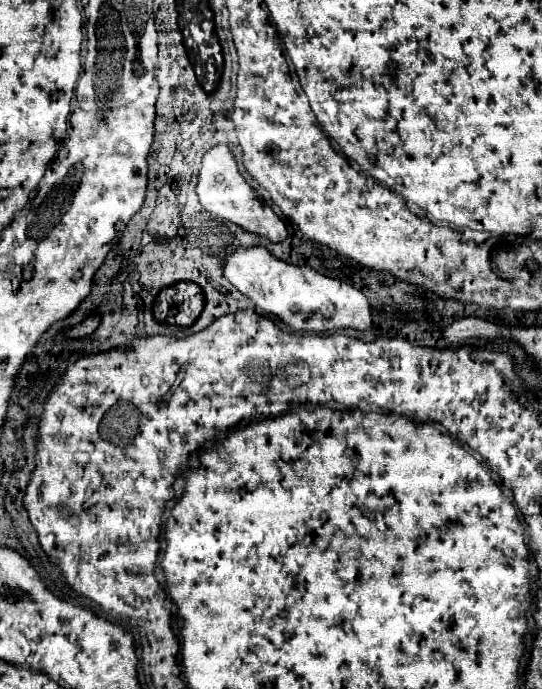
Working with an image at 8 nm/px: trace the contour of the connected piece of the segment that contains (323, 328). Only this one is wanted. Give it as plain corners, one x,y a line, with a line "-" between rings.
262,246
246,250
238,248
232,256
228,256
224,264
224,276
258,308
276,314
294,330
328,332
338,328
354,328
360,332
368,332
372,328
370,302
360,290
340,280
326,278
308,266
300,268
286,264

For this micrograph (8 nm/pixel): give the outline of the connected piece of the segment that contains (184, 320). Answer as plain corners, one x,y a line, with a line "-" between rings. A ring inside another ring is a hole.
178,282
160,290
152,304
156,322
168,326
192,326
204,308
204,292
194,282

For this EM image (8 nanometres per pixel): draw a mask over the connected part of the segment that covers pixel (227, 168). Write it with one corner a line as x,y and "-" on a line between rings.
224,144
212,148
204,156
196,192
198,192
200,204
204,206
204,210
208,210
210,214
216,214
218,218
224,218
224,220
230,220
230,222
242,226
246,232
266,236
270,242
282,242
288,236
284,222
256,196
254,188
242,178
232,152

